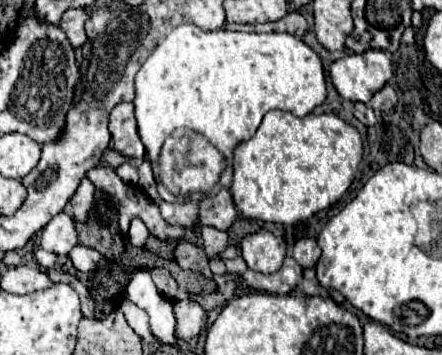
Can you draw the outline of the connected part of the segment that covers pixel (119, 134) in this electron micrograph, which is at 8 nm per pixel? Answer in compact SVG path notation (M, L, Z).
M123 102L113 108L109 118L109 130L111 130L113 148L117 152L135 160L141 160L145 156L145 146L137 132L135 108L131 102Z

